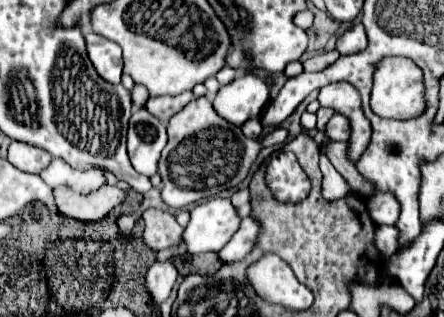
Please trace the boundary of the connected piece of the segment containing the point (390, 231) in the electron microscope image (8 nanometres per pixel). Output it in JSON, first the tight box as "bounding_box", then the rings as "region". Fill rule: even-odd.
{"bounding_box":[376,226,398,260],"region":[[[376,226],[376,248],[380,250],[382,260],[388,260],[398,250],[398,230],[394,226]]]}

